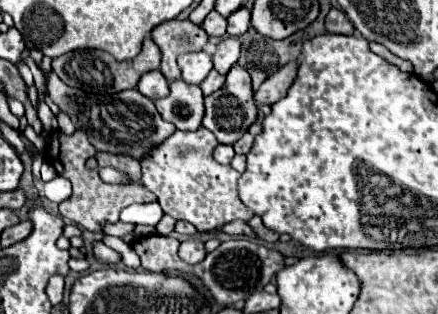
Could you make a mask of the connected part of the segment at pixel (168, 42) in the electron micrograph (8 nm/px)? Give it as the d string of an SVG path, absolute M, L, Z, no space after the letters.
M170 19L152 31L152 41L162 51L162 63L160 71L168 81L174 81L180 77L180 69L176 65L176 59L184 53L202 51L208 43L208 35L200 25L194 25L190 19Z

